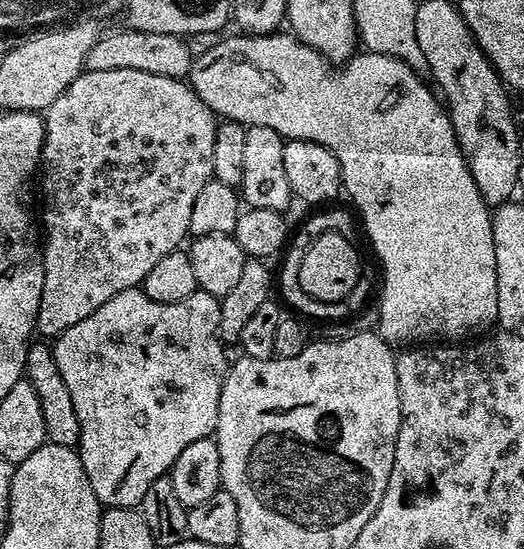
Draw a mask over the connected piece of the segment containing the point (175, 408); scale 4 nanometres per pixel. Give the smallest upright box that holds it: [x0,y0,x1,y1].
[51,287,226,507]

